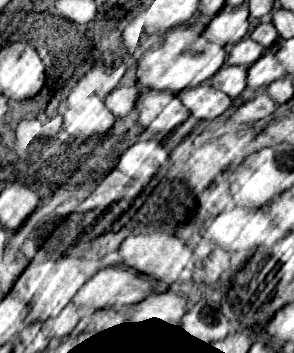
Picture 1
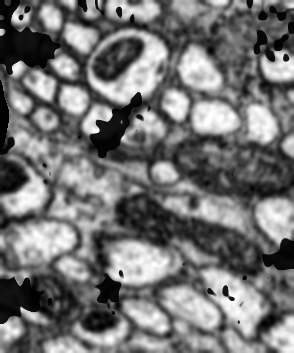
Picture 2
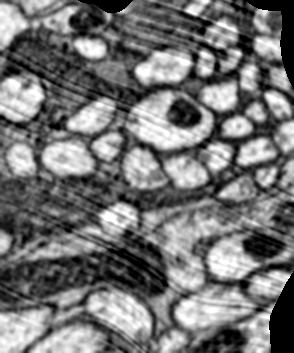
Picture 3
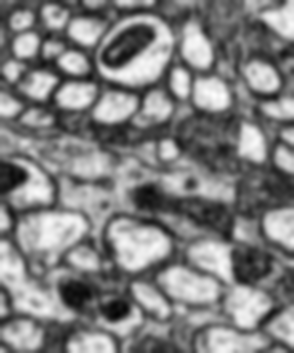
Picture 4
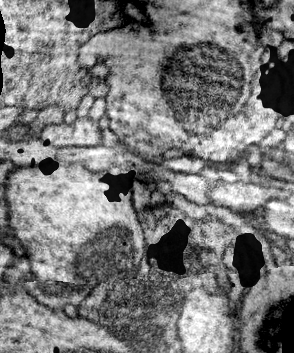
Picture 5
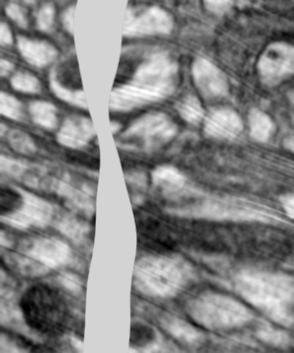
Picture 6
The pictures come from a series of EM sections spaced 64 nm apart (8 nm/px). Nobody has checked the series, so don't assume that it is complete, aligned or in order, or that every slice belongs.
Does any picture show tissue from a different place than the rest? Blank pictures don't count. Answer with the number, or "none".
5

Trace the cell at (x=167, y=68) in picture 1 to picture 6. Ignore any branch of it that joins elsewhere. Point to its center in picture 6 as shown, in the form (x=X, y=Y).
(x=128, y=80)

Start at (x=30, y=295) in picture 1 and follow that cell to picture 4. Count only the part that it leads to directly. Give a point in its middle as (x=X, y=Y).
(x=244, y=307)

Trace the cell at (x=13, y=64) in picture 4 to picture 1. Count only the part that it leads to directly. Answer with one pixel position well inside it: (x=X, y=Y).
(x=293, y=53)

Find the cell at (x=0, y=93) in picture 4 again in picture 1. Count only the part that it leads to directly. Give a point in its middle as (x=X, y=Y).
(x=282, y=92)

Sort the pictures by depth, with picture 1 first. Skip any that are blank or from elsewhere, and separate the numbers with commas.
1, 3, 6, 2, 4

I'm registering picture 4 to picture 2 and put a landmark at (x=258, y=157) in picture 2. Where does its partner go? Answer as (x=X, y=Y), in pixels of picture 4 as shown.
(x=257, y=177)

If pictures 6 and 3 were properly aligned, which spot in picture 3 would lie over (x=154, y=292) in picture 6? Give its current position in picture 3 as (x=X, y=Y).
(x=138, y=331)

